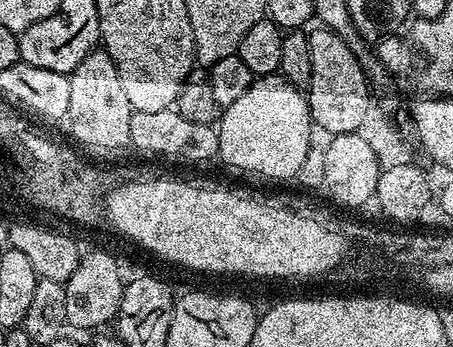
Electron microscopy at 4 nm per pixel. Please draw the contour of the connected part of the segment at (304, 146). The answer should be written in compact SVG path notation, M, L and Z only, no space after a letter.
M279 74L253 79L250 90L223 109L218 121L219 159L240 172L253 172L268 180L291 181L306 159L312 127L312 111L301 89Z

